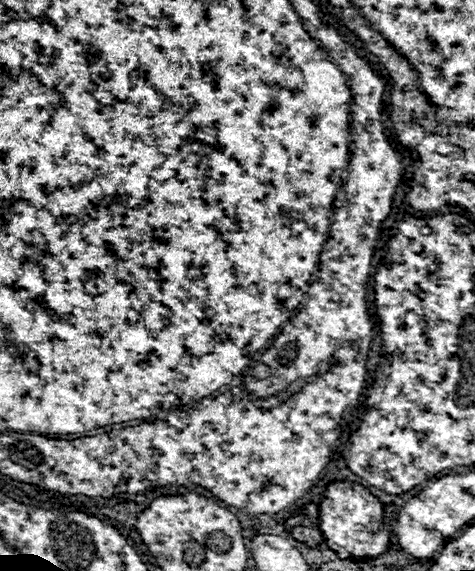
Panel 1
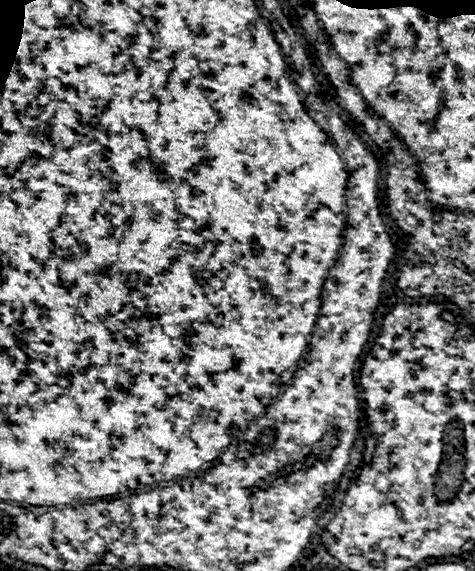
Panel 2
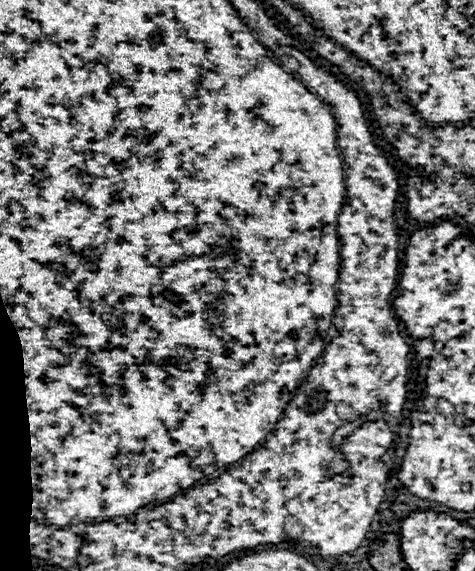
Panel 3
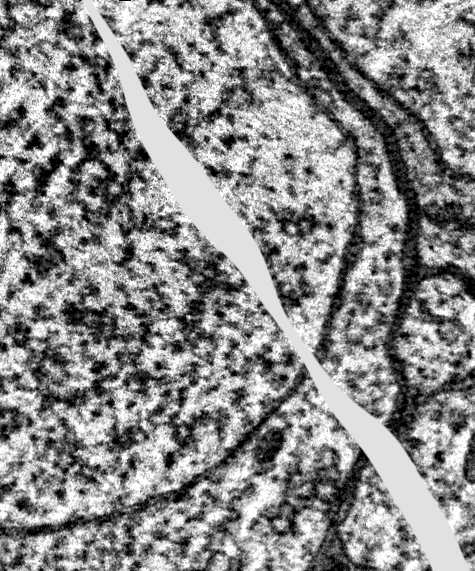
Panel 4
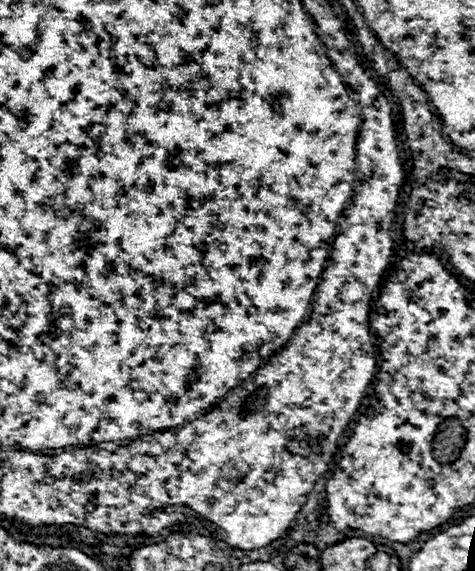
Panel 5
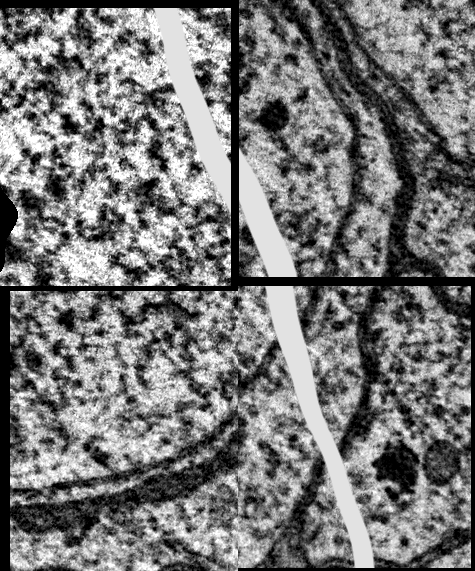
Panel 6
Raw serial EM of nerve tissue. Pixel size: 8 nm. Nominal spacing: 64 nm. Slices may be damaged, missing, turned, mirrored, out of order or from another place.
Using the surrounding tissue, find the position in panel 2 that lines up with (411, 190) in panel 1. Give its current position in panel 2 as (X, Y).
(402, 274)

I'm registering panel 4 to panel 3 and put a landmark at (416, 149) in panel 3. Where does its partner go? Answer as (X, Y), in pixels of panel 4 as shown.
(433, 196)

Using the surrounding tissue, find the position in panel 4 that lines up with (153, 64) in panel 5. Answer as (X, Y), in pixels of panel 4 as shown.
(127, 129)

